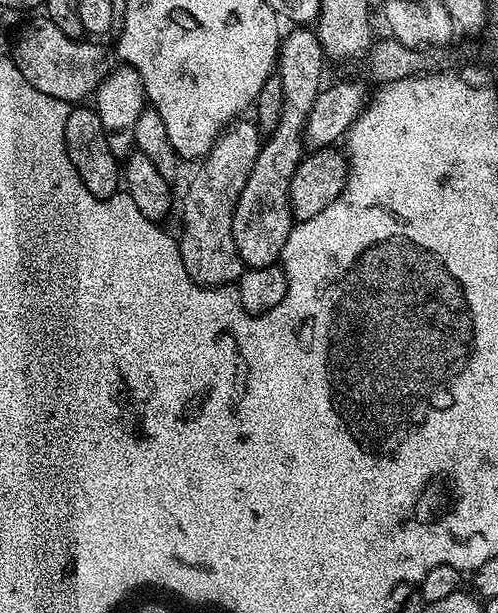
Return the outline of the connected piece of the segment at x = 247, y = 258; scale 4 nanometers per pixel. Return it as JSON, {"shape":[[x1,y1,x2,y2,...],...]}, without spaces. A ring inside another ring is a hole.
{"shape":[[297,25,293,32,286,34,277,49,277,65,275,79,283,85,283,109,279,117,279,125,270,135,264,136,259,157,255,157,255,166,251,168,251,177,247,177,247,185,243,193,239,193,239,205,235,205,235,217,231,221,231,234,235,237,235,249,239,249,239,257,246,268,265,267,276,264,283,253,283,245,287,245,287,237,295,222,293,210,289,204,291,193,291,177,295,177,295,169,299,169,302,159,307,154,305,126,307,117,311,117,311,105,315,105,315,97,319,97,325,75,327,56,316,30,305,25]]}

